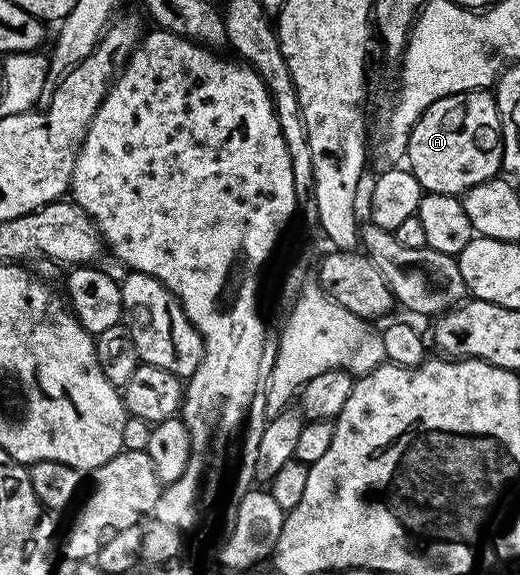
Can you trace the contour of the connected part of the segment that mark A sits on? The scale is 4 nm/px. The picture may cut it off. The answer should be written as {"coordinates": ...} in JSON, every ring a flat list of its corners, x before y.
{"coordinates":[[487,89,468,90,464,94,451,94,426,108,426,112,414,124,408,137,406,162,412,175,420,181,421,191,429,194,454,194,462,196,474,184,497,177,501,173,504,141,500,131,500,113,495,97]]}

